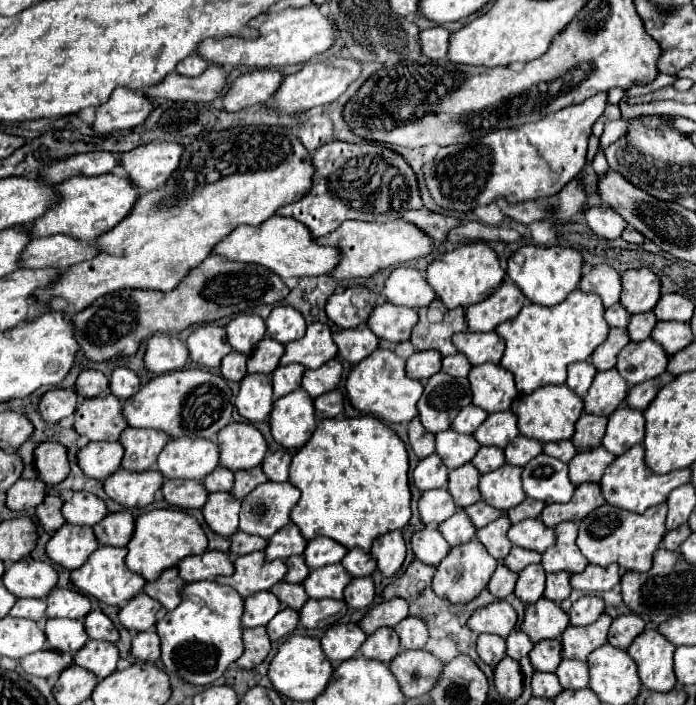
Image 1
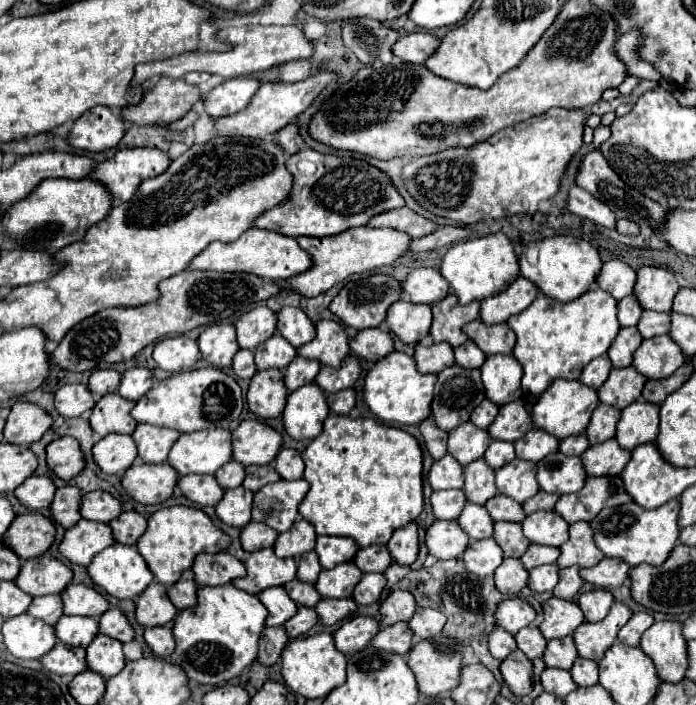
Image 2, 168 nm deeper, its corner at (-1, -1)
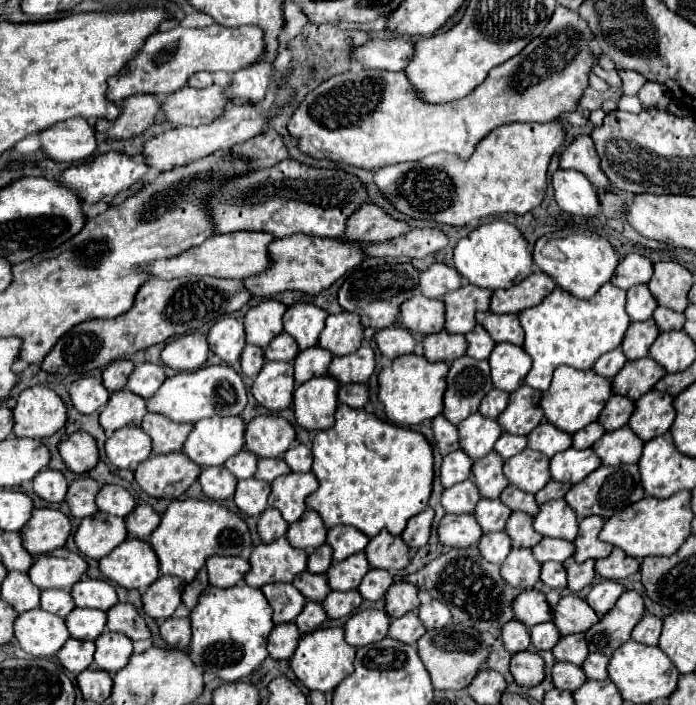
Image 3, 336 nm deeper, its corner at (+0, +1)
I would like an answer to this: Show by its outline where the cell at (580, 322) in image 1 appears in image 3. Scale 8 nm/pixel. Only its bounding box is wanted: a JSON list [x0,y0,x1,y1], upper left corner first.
[518,284,630,392]

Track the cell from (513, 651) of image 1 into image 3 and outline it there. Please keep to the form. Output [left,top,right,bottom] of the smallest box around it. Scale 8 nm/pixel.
[530,622,560,652]

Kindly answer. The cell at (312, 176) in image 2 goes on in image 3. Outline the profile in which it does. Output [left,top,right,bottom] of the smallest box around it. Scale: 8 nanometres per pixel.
[210,158,370,238]

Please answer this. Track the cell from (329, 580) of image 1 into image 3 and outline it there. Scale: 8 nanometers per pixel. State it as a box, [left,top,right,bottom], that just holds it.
[326,552,370,592]

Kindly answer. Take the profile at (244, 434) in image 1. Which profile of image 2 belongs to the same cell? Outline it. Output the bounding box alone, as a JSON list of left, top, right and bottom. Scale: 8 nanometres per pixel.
[233,420,283,466]

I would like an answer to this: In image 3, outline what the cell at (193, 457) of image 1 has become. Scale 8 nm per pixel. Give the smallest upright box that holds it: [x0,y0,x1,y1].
[182,418,244,468]

